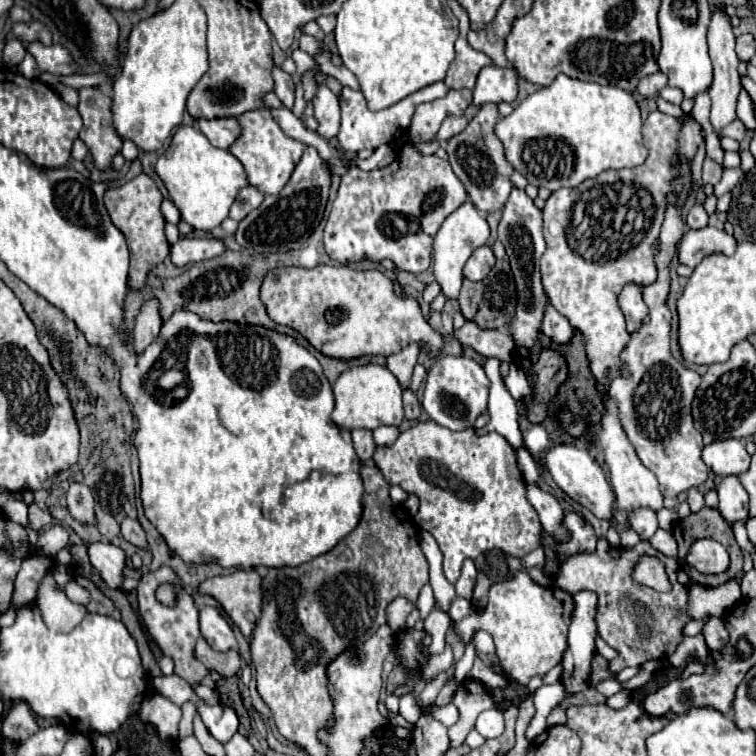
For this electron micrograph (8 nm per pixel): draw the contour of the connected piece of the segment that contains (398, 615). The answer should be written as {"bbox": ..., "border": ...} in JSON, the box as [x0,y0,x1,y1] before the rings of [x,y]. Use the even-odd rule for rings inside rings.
{"bbox":[387,599,413,633],"border":[[[395,599],[389,603],[387,607],[387,625],[393,629],[393,633],[401,633],[405,629],[405,619],[411,613],[413,603],[409,603],[407,599]]]}

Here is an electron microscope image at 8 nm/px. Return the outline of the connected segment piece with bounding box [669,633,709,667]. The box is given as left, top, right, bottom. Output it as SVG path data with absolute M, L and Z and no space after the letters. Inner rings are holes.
M703 633L693 635L693 637L685 637L685 639L679 643L677 651L669 657L669 663L671 663L673 667L681 667L681 665L687 663L691 657L697 657L697 659L701 659L701 661L707 661L707 659L709 659L709 649L707 649L707 645L705 645Z

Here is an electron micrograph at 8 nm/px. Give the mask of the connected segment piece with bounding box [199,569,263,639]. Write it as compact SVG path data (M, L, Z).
M237 569L235 573L225 577L205 579L199 591L215 597L223 605L231 621L239 627L239 631L247 639L253 637L263 607L261 575L257 571Z

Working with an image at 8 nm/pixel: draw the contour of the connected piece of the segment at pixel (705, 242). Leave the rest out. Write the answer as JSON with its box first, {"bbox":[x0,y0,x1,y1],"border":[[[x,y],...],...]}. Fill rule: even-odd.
{"bbox":[679,227,737,267],"border":[[[703,227],[703,229],[689,229],[681,243],[679,243],[679,263],[687,267],[699,265],[699,261],[709,253],[725,253],[733,255],[737,247],[737,241],[733,235],[715,229],[715,227]]]}

